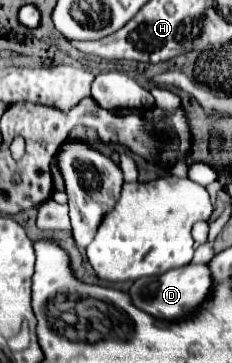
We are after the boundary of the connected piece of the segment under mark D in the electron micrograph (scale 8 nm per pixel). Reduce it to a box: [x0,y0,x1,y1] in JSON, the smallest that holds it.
[128,264,212,320]

